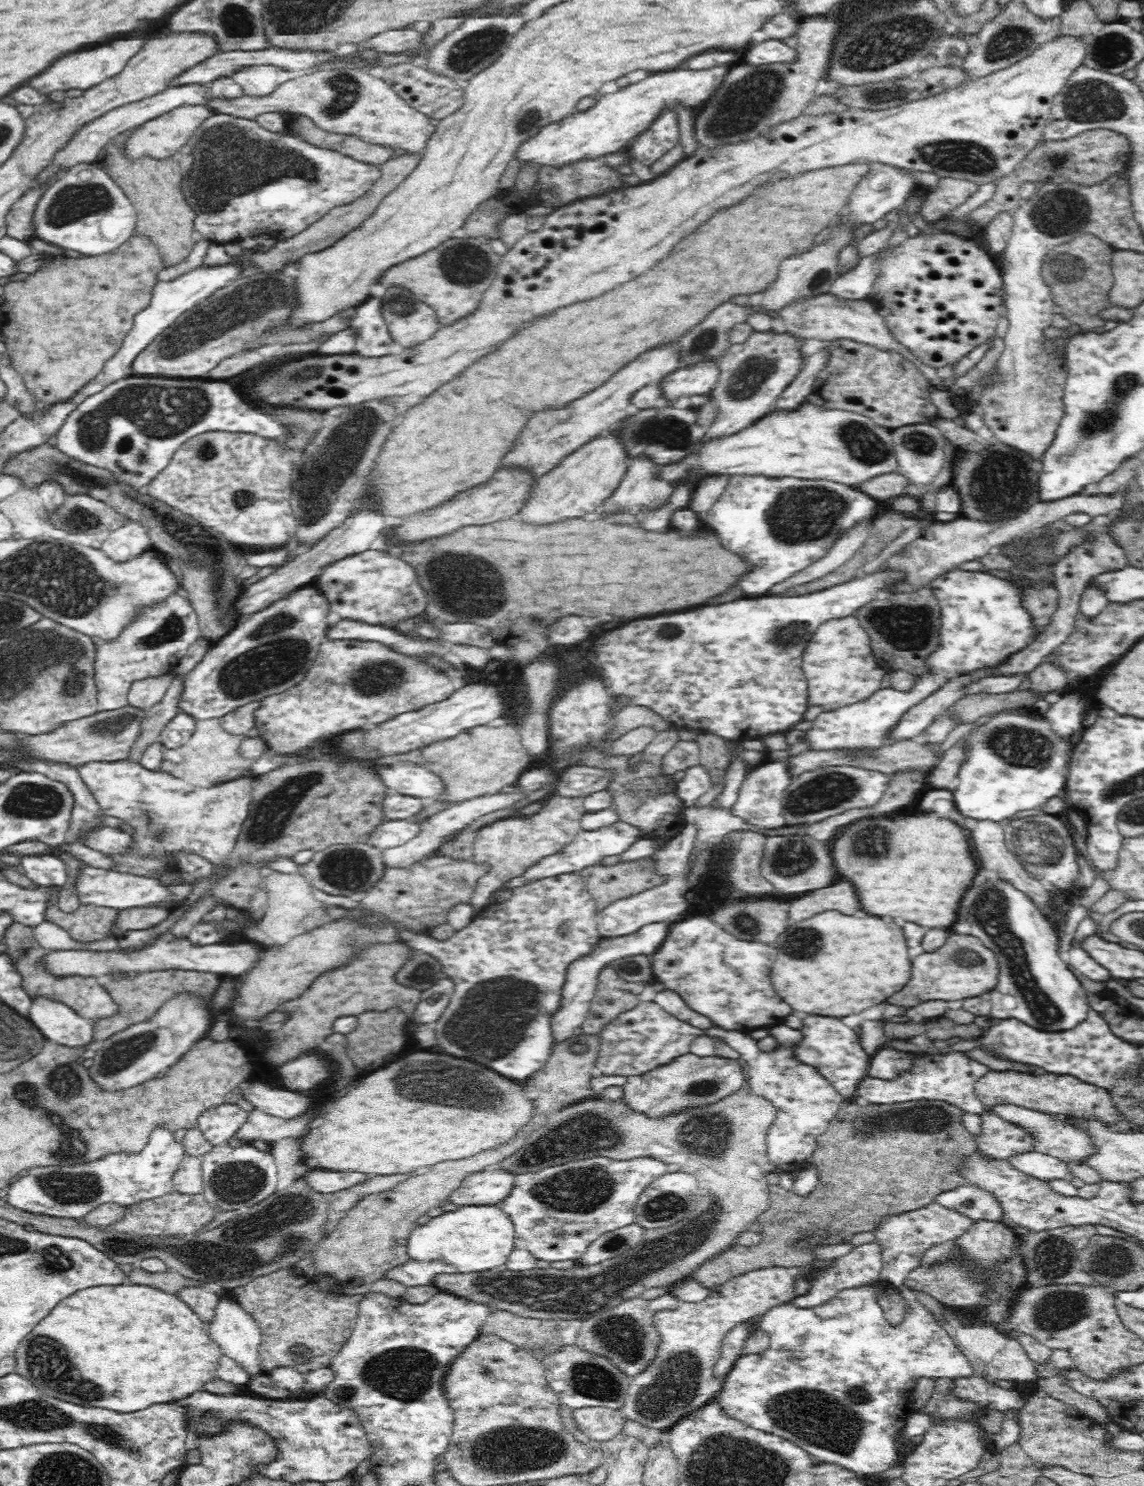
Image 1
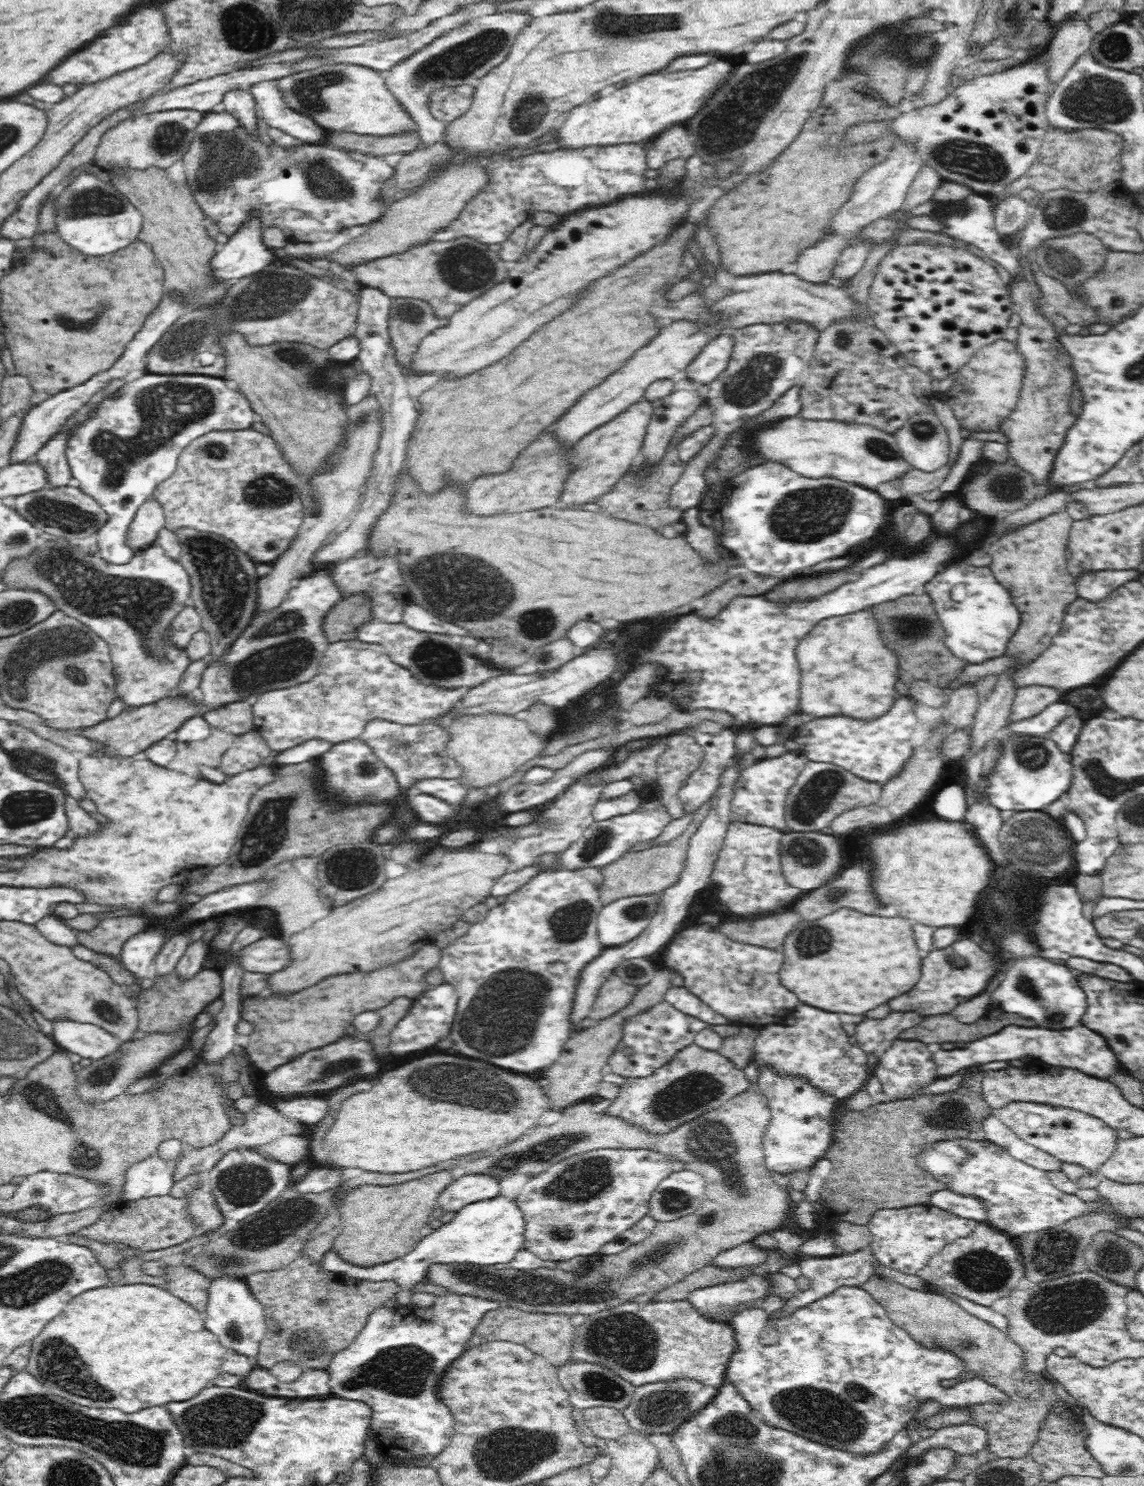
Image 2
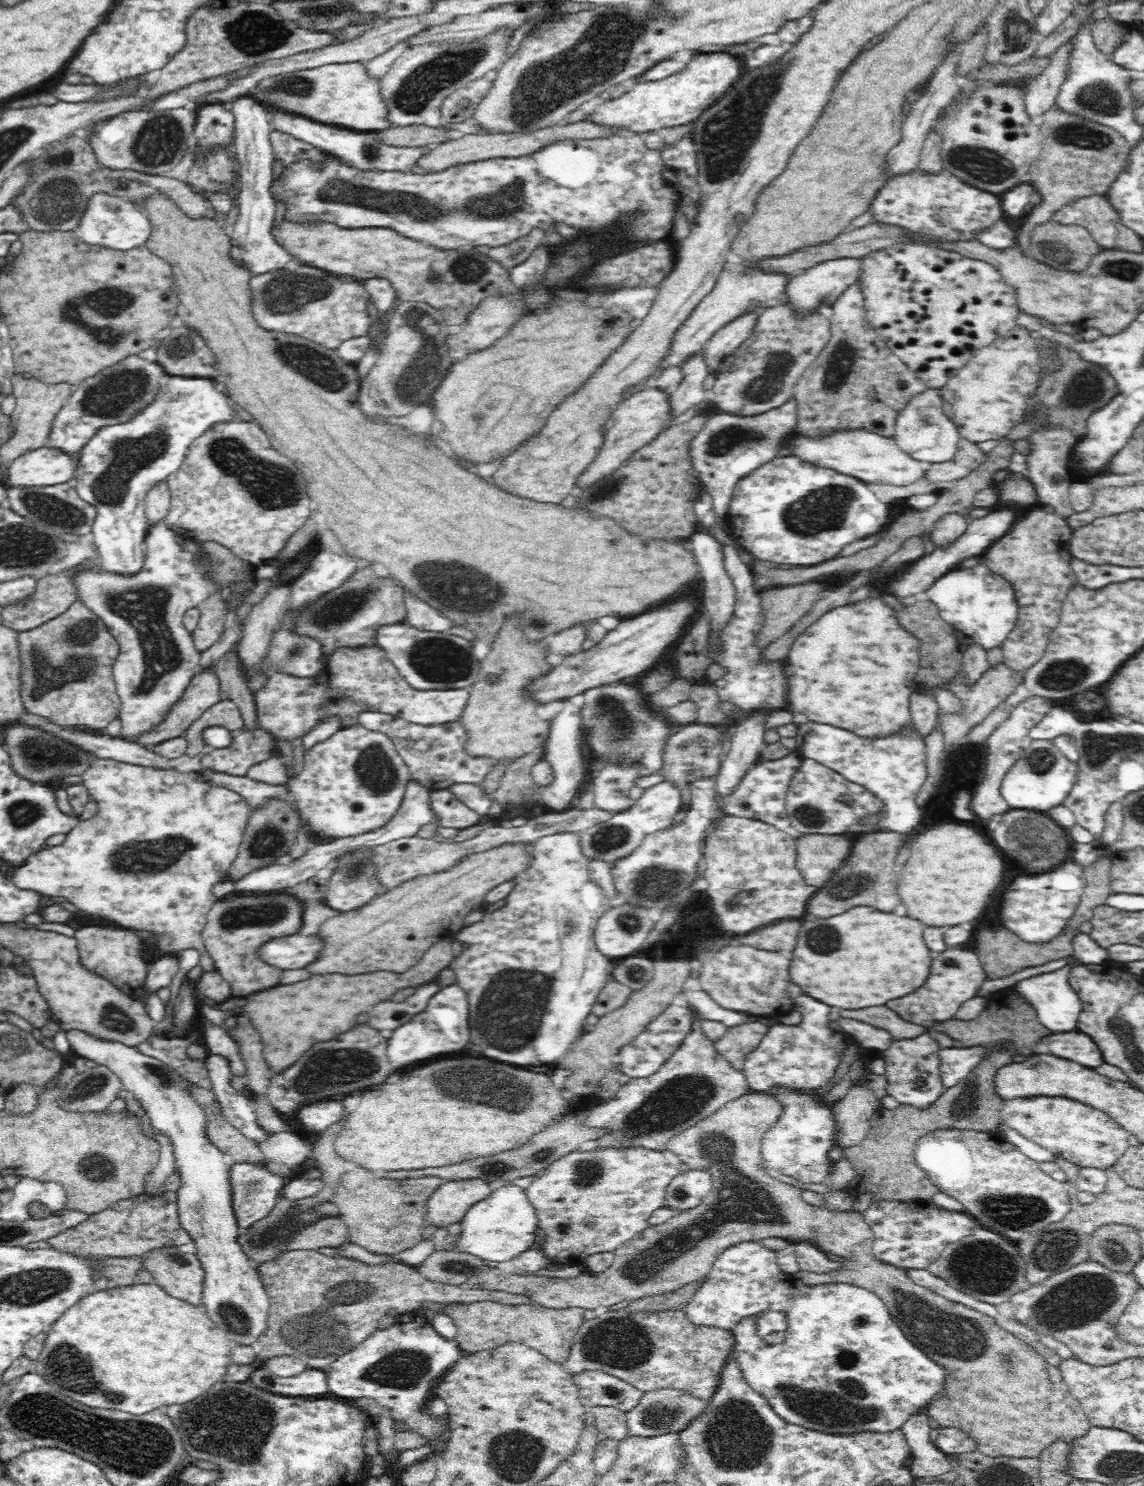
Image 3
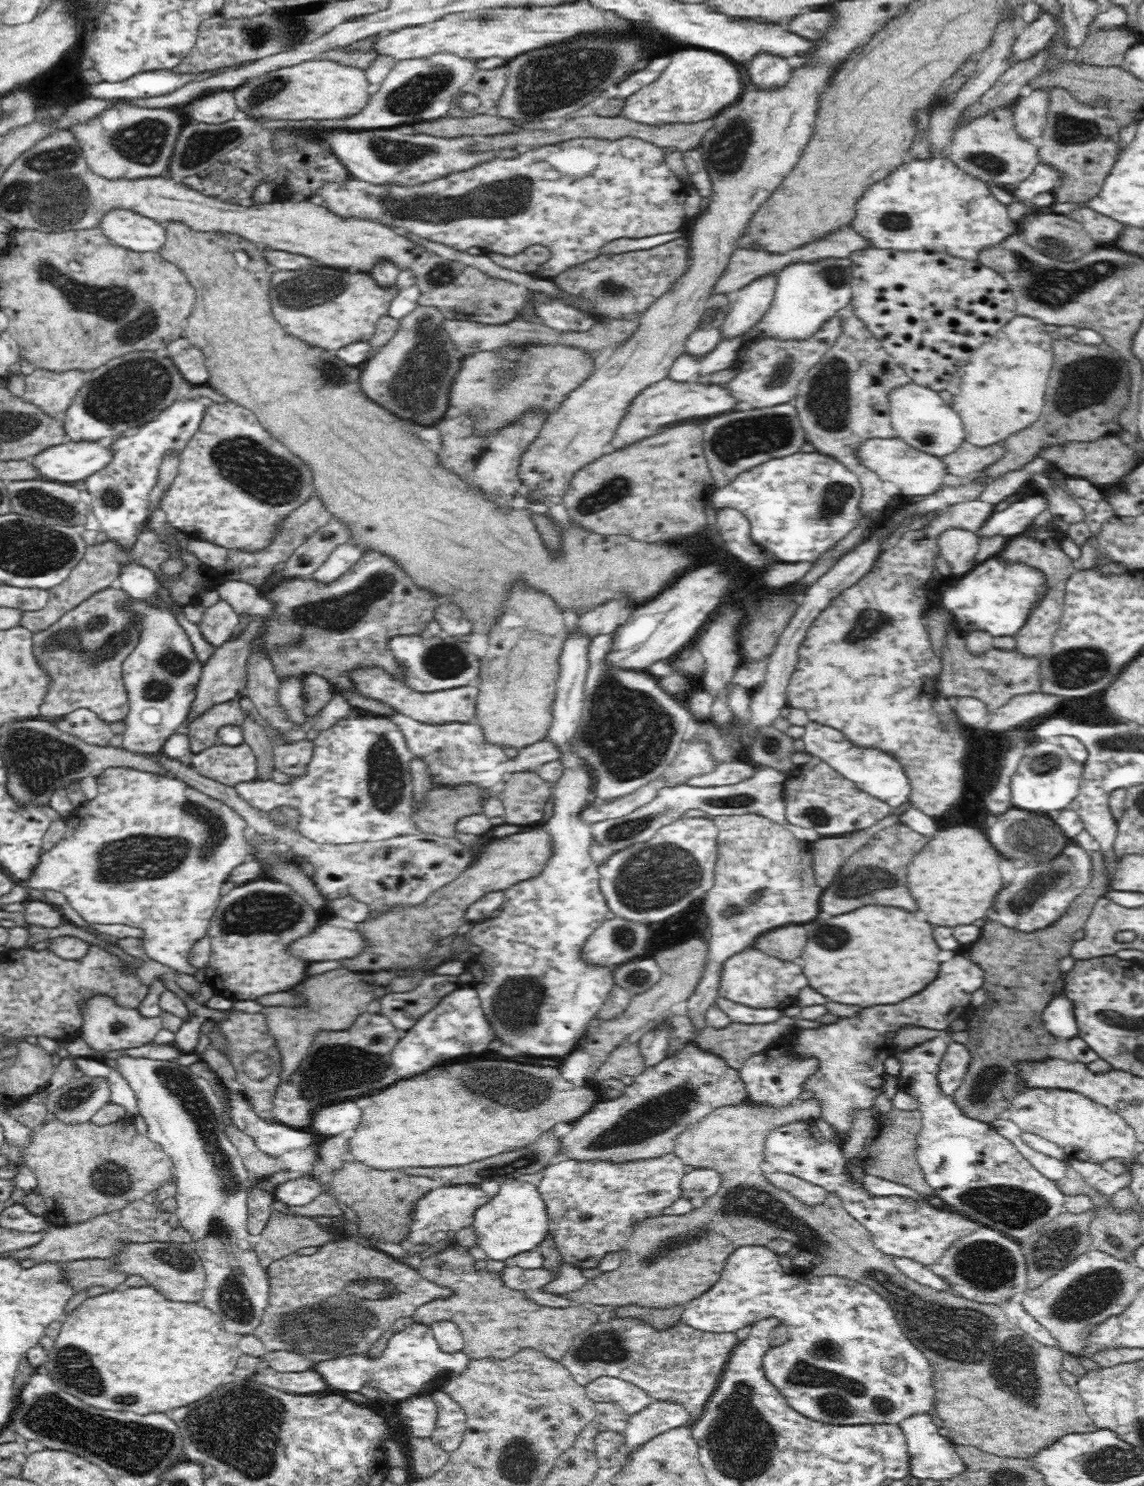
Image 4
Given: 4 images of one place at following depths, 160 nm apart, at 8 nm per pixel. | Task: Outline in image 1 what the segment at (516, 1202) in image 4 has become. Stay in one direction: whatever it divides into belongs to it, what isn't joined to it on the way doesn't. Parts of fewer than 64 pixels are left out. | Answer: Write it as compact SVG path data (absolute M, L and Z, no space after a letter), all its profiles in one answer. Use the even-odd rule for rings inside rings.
M499 1205L460 1206L416 1225L407 1238L409 1260L392 1268L386 1278L406 1287L421 1287L432 1284L436 1275L465 1275L496 1269L506 1264L515 1246L514 1235L513 1224Z

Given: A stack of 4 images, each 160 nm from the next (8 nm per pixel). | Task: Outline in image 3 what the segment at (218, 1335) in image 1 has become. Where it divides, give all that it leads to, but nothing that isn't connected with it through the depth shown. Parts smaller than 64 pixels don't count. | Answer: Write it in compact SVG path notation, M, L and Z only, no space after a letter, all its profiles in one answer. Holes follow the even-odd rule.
M71 1029L65 1032L66 1039L70 1044L71 1052L76 1052L79 1057L96 1062L107 1067L113 1075L119 1077L126 1092L132 1093L146 1112L150 1124L157 1132L162 1132L170 1137L174 1143L174 1156L176 1167L181 1175L181 1185L177 1192L177 1209L182 1228L188 1231L191 1240L197 1247L196 1256L204 1269L202 1308L206 1315L214 1323L214 1326L226 1332L226 1338L231 1344L256 1346L258 1338L269 1328L270 1303L263 1284L257 1275L256 1266L247 1259L240 1245L236 1242L239 1227L231 1207L231 1186L228 1179L228 1170L232 1163L229 1156L220 1152L203 1135L205 1116L203 1110L192 1101L186 1087L190 1084L175 1070L150 1056L141 1054L134 1047L129 1047L122 1042L105 1040L98 1036L91 1036L81 1029Z

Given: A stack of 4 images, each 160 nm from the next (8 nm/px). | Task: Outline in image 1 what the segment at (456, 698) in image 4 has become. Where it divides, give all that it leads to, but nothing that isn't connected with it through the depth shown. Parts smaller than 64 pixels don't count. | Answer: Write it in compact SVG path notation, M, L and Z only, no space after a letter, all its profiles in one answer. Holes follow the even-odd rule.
M331 640L319 646L314 664L300 684L259 702L260 708L255 712L255 726L258 728L259 738L262 738L268 748L275 752L296 752L310 744L318 744L324 738L346 731L367 729L403 712L447 700L455 690L456 684L448 673L426 662L424 654L408 656L406 653L396 652L392 645L372 640Z

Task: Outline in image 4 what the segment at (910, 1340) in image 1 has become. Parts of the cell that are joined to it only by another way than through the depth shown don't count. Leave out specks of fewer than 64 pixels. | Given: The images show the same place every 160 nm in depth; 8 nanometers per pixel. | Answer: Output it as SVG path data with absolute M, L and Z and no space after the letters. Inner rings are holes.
M746 1245L735 1248L728 1256L718 1282L707 1290L705 1293L699 1294L692 1300L684 1304L683 1314L680 1320L692 1326L696 1330L706 1332L733 1332L752 1324L754 1321L762 1320L766 1317L778 1317L782 1319L783 1324L789 1328L789 1339L780 1346L770 1347L761 1360L761 1369L764 1378L778 1389L778 1392L786 1399L788 1406L798 1412L799 1415L806 1416L814 1422L822 1424L834 1424L836 1426L856 1426L856 1424L890 1424L898 1425L909 1415L920 1413L928 1413L934 1403L934 1365L925 1357L925 1354L918 1350L908 1337L905 1335L904 1329L898 1324L894 1315L894 1310L890 1304L886 1302L877 1292L874 1292L869 1286L860 1284L854 1280L836 1276L812 1276L808 1270L801 1270L795 1265L784 1268L780 1265L780 1255L769 1250L766 1246Z

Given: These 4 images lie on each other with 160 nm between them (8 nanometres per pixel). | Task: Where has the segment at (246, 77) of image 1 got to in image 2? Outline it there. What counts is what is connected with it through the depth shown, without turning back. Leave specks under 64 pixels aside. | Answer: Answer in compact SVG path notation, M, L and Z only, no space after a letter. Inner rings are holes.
M262 80L250 86L248 92L252 94L257 106L257 113L270 126L286 132L302 143L316 142L322 144L326 140L326 129L318 126L308 116L287 108L278 90L277 80Z

